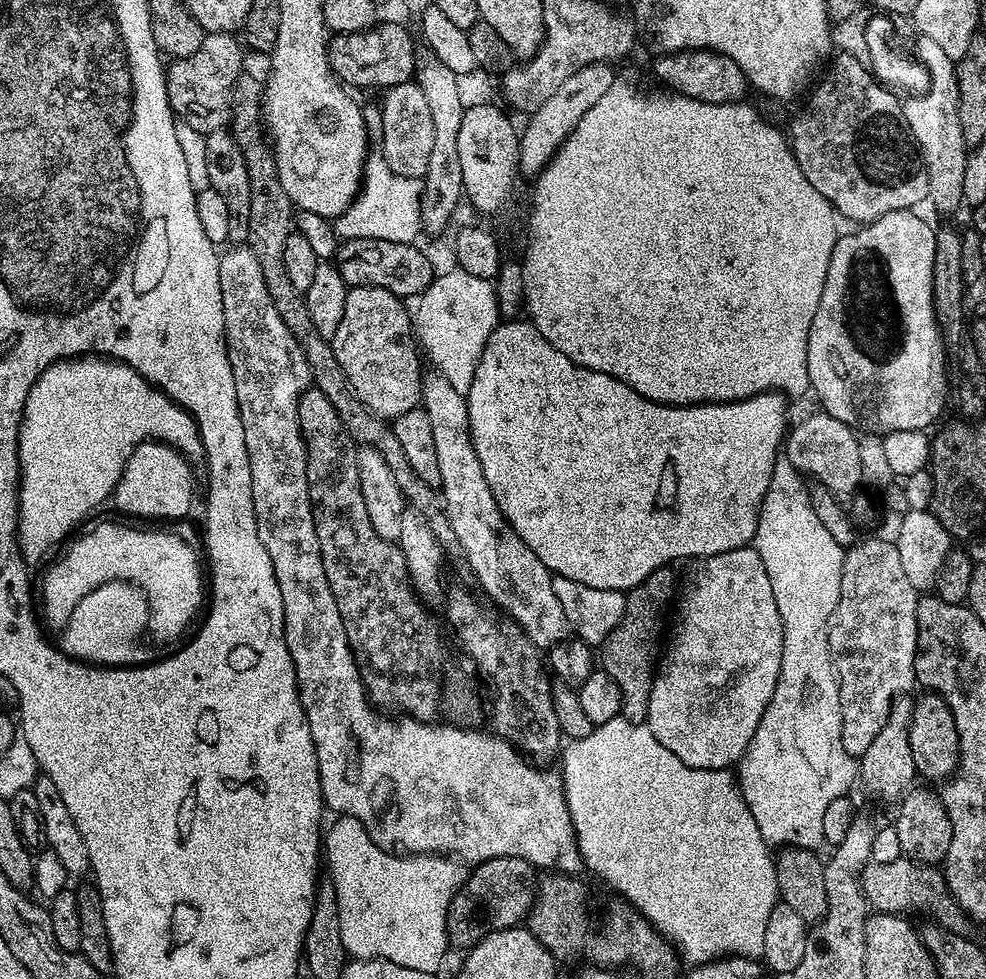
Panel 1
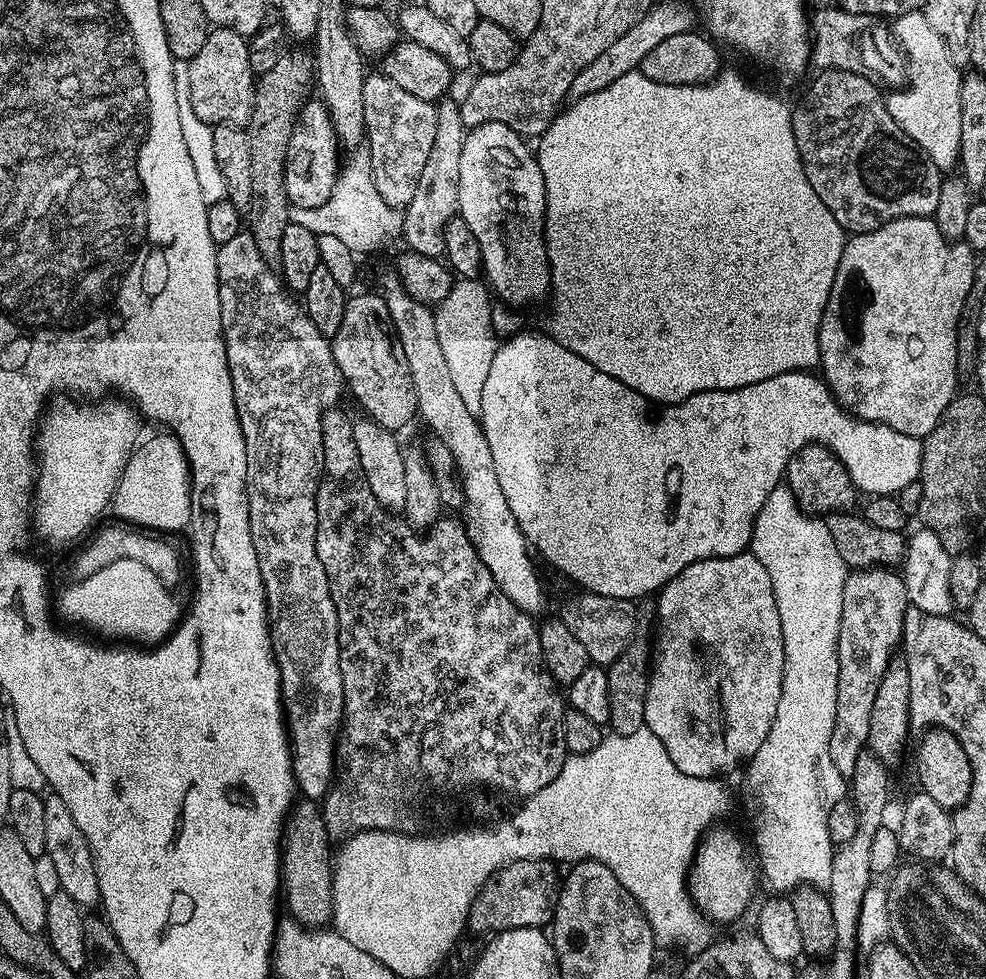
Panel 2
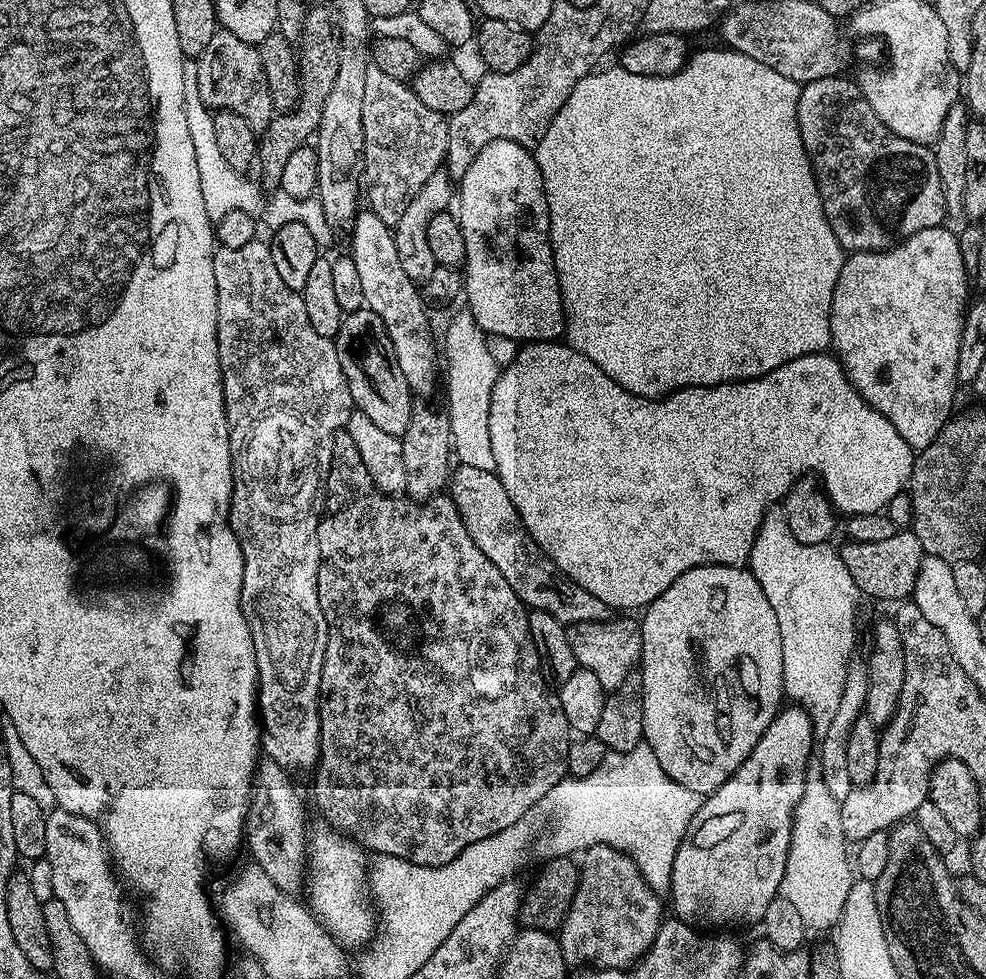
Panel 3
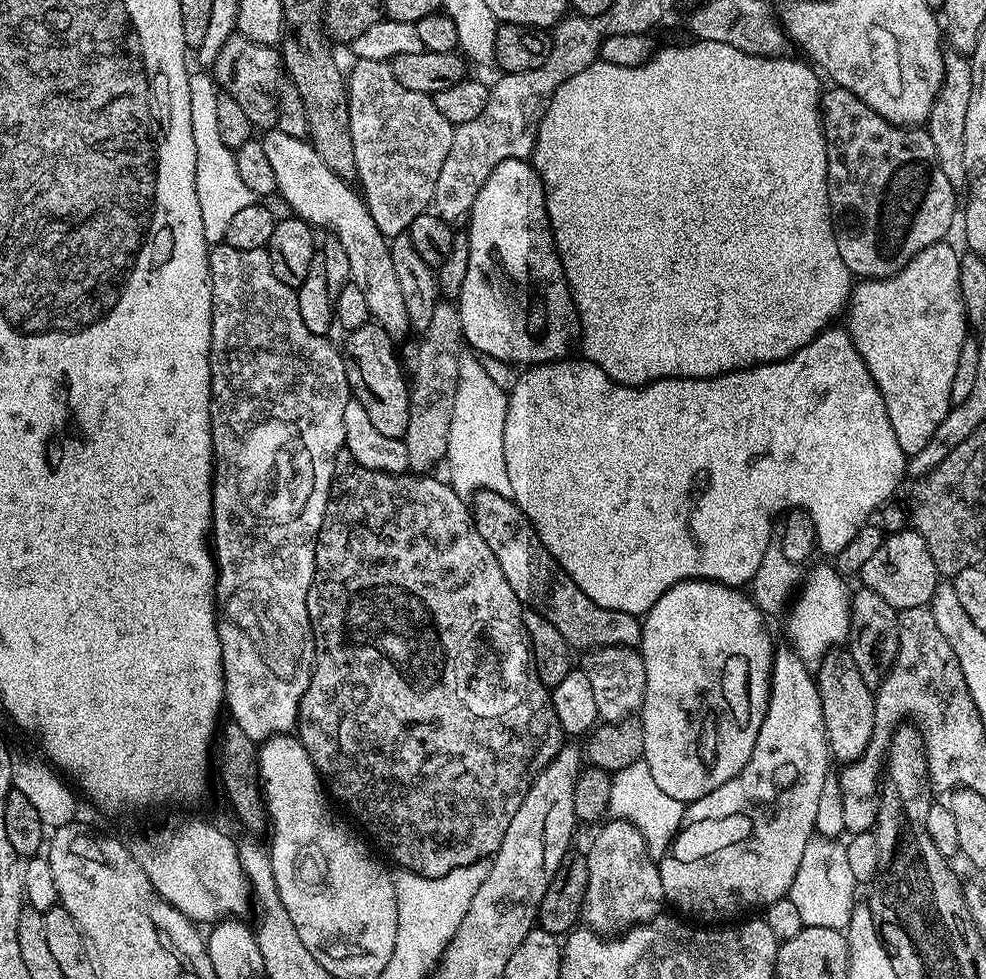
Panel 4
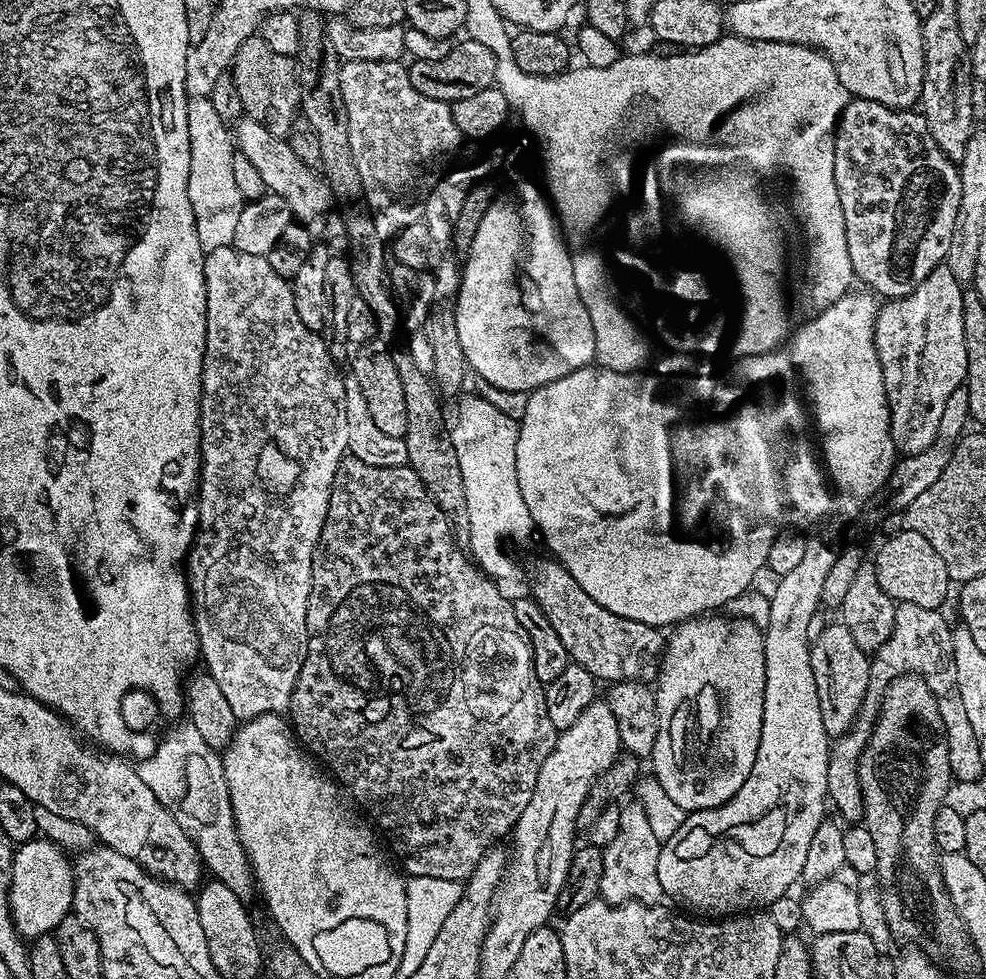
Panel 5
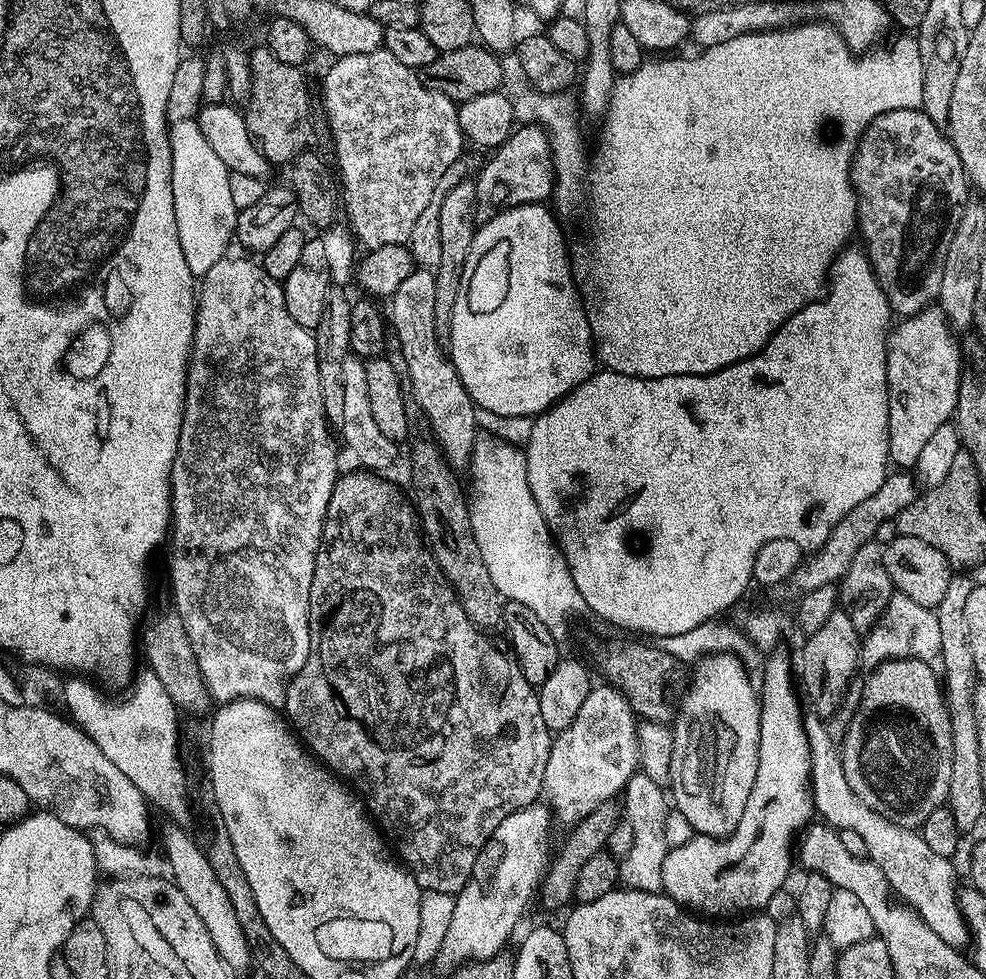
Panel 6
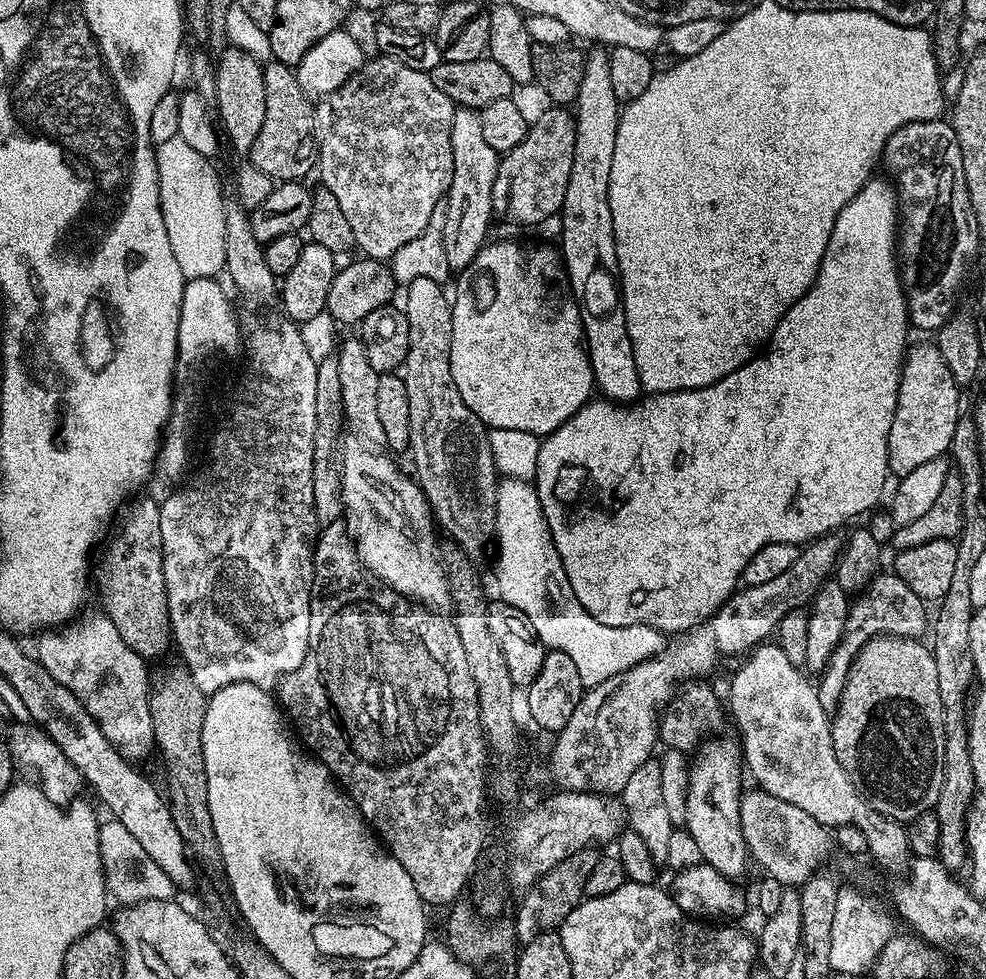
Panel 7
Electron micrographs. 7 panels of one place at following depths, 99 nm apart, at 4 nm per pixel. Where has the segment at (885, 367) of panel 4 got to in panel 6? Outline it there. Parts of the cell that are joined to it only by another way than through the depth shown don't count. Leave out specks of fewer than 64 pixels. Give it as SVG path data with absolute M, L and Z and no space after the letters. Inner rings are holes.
M927 306L899 323L891 329L888 338L888 459L897 469L908 470L916 465L918 454L934 438L938 426L949 423L956 415L962 352L956 349L953 329L939 306Z

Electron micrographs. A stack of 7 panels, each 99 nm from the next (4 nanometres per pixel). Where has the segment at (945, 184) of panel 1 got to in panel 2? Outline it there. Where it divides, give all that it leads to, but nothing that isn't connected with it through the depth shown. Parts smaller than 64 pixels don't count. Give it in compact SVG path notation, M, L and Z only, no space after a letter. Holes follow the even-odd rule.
M923 11L907 12L895 17L894 35L904 51L908 65L908 78L903 86L887 93L890 118L924 155L934 162L941 173L948 174L960 163L960 139L962 138L962 79L961 65L950 58L946 42L926 22Z

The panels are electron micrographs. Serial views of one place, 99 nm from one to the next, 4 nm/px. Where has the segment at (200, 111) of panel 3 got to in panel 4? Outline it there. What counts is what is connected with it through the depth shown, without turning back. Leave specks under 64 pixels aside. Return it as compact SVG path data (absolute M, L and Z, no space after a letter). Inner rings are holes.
M193 71L188 77L190 86L190 126L194 130L194 154L196 155L196 189L198 207L202 209L202 230L209 245L215 246L224 239L230 221L238 210L254 203L252 188L244 181L240 173L240 164L236 161L237 153L222 142L218 134L218 98L221 93L215 80L207 71Z

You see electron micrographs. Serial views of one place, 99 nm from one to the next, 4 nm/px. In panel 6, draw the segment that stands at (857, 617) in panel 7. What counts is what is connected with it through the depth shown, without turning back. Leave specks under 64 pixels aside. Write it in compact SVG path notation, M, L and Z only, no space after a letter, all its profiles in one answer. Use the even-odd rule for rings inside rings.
M896 592L888 599L884 613L877 618L875 624L863 633L860 642L861 673L873 672L878 665L889 658L909 656L915 660L926 662L931 668L941 667L940 655L942 654L942 633L938 627L938 618L933 609L918 606L914 598L908 598L902 592Z

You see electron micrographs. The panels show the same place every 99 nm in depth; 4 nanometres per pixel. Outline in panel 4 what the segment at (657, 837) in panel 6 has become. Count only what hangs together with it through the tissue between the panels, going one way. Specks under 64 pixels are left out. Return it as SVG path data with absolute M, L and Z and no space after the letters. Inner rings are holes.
M615 818L609 821L609 824L593 838L592 845L586 848L590 878L586 885L586 898L580 915L583 923L593 932L599 932L600 935L611 938L627 932L629 928L635 928L637 924L644 924L661 915L663 908L660 907L665 906L666 899L657 861L652 851L646 846L646 838L642 838L638 826Z

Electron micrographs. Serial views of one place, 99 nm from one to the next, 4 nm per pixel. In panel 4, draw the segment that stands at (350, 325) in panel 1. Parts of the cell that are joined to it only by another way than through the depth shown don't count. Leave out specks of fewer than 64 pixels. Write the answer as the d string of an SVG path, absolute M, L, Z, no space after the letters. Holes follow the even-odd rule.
M375 322L358 326L358 330L347 333L348 341L342 344L342 355L346 366L346 378L351 395L366 410L370 423L386 438L403 438L410 422L410 384L406 379L406 372L400 369L400 360L396 357L397 345L386 334L386 330Z

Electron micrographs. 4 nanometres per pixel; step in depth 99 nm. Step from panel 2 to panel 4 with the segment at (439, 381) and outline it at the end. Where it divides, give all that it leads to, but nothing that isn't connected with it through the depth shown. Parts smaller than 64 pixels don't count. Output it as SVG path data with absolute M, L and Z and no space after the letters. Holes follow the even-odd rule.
M278 130L265 131L263 136L260 148L268 159L269 170L276 175L277 190L284 195L299 219L316 230L329 228L332 231L329 233L342 242L346 258L350 258L351 283L356 284L366 297L372 320L386 330L393 342L400 342L412 328L410 314L406 312L406 301L394 274L389 241L380 233L363 195L349 181L338 178L338 174L318 158L307 139L290 138L290 134L282 134Z

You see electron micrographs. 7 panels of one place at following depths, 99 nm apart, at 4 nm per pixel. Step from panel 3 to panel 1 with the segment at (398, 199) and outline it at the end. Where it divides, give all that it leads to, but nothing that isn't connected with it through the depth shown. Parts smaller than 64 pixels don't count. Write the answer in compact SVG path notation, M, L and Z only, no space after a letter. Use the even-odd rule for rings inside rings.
M414 82L395 84L383 93L384 101L380 104L380 144L390 170L399 176L415 176L423 178L426 166L430 166L430 154L434 147L434 122L430 118L430 109L422 90Z

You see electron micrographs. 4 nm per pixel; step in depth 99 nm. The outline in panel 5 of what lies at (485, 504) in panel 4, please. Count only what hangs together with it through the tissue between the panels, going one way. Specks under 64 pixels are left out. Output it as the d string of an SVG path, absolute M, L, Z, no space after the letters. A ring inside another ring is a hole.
M546 560L535 572L530 596L557 631L569 659L588 670L597 681L606 680L608 684L623 683L625 680L649 683L655 679L666 643L665 635L659 629L622 618L598 605L570 577L569 571L553 560Z

